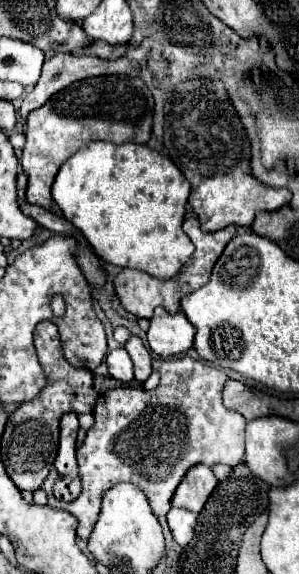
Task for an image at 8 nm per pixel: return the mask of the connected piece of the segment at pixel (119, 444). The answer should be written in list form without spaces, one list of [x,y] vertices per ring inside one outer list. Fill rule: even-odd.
[[[189,356],[177,358],[177,360],[153,360],[155,370],[161,372],[161,382],[153,390],[143,390],[143,388],[115,388],[99,396],[93,416],[95,424],[87,430],[87,436],[83,440],[83,446],[77,448],[77,462],[79,462],[79,476],[83,482],[83,492],[77,500],[73,502],[59,502],[53,498],[53,482],[57,478],[55,468],[49,470],[49,476],[43,482],[43,490],[49,496],[49,506],[51,508],[61,508],[77,516],[79,528],[77,528],[77,538],[87,540],[89,534],[93,532],[93,526],[97,522],[97,514],[101,510],[101,498],[109,486],[115,486],[117,482],[131,482],[137,488],[141,488],[151,504],[151,510],[155,516],[165,516],[171,508],[171,496],[185,476],[185,472],[193,464],[227,464],[227,466],[237,466],[243,456],[245,456],[245,418],[237,414],[235,410],[229,410],[223,406],[221,392],[227,382],[227,374],[221,368],[207,366],[207,362],[193,360]]]

